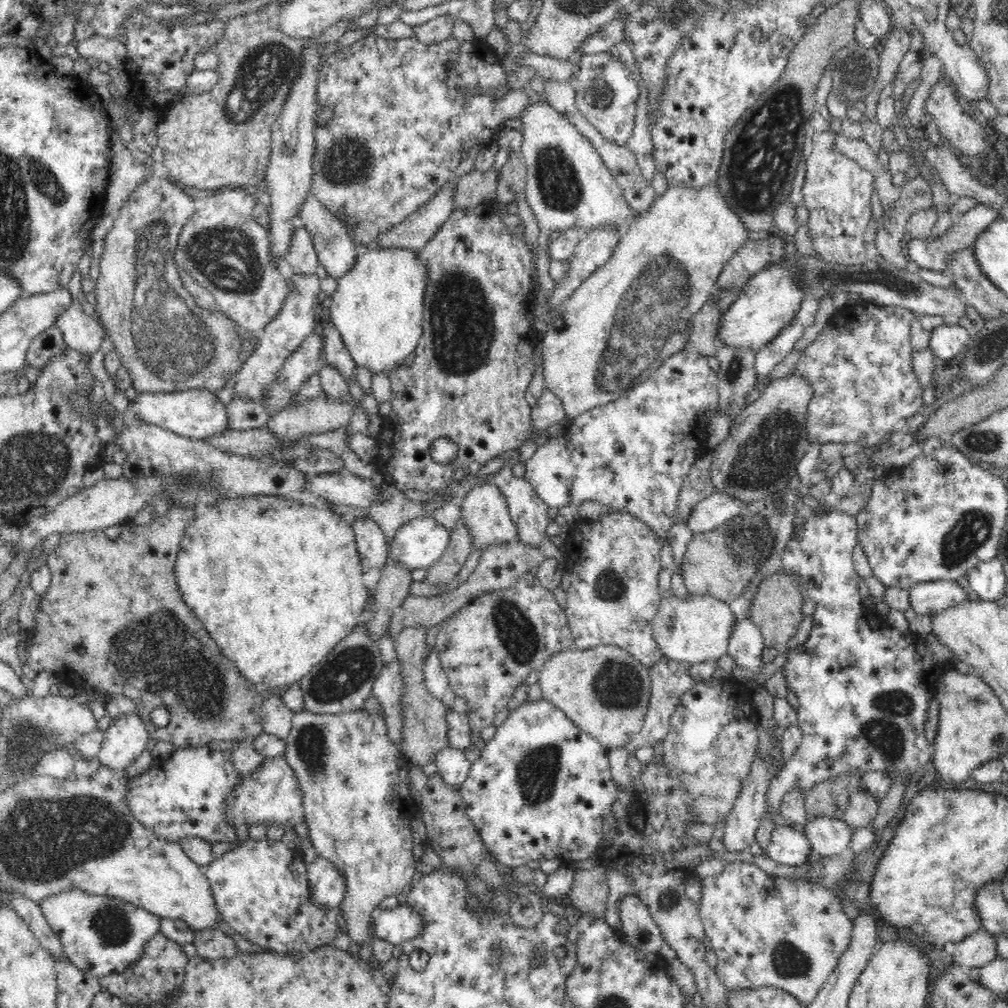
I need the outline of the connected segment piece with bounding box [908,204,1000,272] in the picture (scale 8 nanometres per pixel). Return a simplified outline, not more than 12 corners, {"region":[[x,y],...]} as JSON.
{"region":[[977,204],[934,240],[912,239],[910,260],[945,272],[950,254],[973,247],[998,217]]}

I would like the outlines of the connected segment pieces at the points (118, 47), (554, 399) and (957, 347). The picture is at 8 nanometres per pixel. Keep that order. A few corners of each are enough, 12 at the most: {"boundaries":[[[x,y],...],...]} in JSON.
{"boundaries":[[[95,35],[78,43],[80,56],[122,69],[125,44]],[[542,394],[531,408],[536,430],[555,432],[564,418],[562,401]],[[946,322],[932,330],[929,348],[949,362],[964,350],[968,331]]]}

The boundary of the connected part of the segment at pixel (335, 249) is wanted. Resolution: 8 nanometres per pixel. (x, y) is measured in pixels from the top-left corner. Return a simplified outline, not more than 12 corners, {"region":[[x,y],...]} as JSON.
{"region":[[311,190],[298,216],[319,263],[340,280],[360,251]]}

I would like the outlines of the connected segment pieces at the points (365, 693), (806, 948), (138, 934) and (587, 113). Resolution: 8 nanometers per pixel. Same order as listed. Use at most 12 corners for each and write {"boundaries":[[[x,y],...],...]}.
{"boundaries":[[[361,622],[298,682],[308,712],[362,708],[383,667]],[[744,860],[699,916],[733,992],[806,1007],[853,937],[843,898]],[[85,890],[39,905],[70,963],[126,971],[161,930],[142,907]],[[612,53],[583,54],[569,80],[580,113],[626,145],[638,84]]]}

